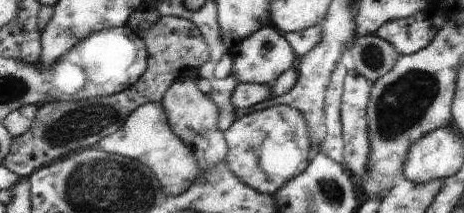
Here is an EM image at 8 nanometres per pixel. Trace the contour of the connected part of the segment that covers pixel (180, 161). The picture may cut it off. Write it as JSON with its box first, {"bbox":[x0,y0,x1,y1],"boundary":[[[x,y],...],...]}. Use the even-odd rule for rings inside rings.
{"bbox":[98,102,200,196],"boundary":[[[147,102],[139,106],[126,119],[122,129],[103,138],[98,147],[110,154],[122,155],[146,165],[156,175],[163,191],[170,196],[189,190],[200,175],[200,165],[195,153],[171,129],[162,102]]]}

